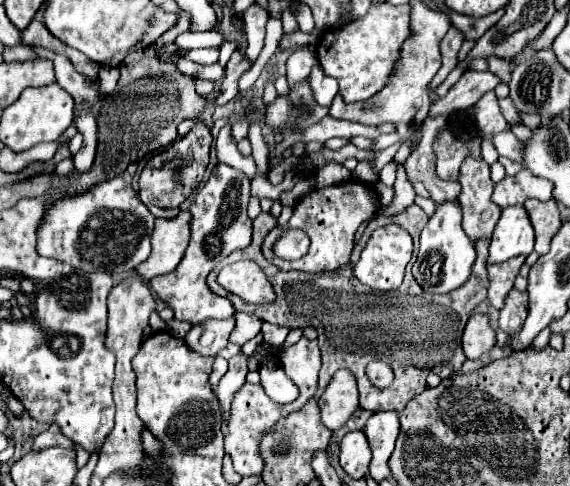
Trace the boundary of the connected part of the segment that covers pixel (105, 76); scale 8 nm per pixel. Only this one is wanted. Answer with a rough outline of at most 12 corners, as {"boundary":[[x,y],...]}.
{"boundary":[[102,67],[100,91],[108,95],[118,83],[118,69]]}

